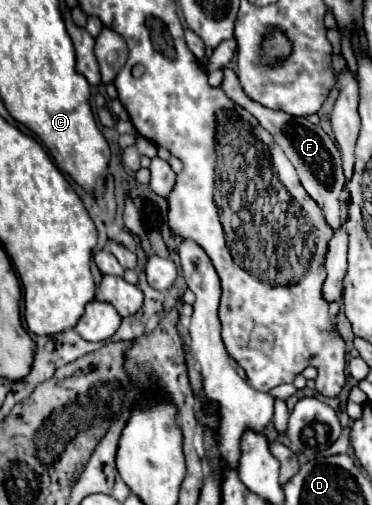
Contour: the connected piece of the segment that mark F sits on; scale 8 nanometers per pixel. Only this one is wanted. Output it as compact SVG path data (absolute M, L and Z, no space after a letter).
M224 68L224 78L222 78L222 86L220 86L226 96L230 100L234 100L236 104L244 106L252 116L258 118L258 122L274 136L274 140L282 146L284 154L290 158L290 162L294 164L300 182L304 184L306 192L318 200L318 204L324 210L326 222L336 228L336 224L340 224L340 208L338 208L338 196L344 188L344 174L342 174L342 160L340 160L340 150L336 148L334 140L316 124L310 124L308 118L296 118L296 116L288 116L286 112L272 112L270 108L264 108L252 100L248 100L248 96L244 96L240 82L236 78L236 74L230 68Z

